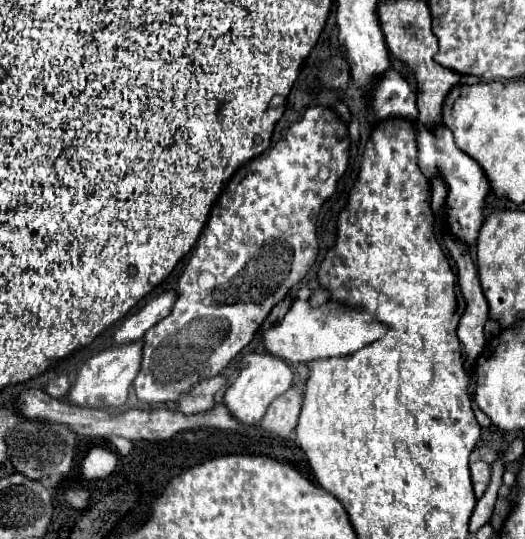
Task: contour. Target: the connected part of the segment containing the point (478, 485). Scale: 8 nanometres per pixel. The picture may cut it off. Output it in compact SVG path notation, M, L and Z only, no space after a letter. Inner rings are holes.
M484 461L470 463L470 473L472 473L472 483L474 483L476 499L480 499L482 493L486 491L486 487L488 487L488 481L490 481L490 465L484 463Z

